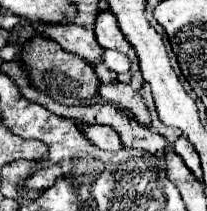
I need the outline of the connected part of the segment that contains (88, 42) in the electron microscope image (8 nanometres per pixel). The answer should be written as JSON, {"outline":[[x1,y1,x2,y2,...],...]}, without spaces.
{"outline":[[32,23,36,25,38,31,46,31,50,39,54,39,62,49,82,57,88,63,102,63,102,53,104,49,98,45,94,31,88,31,80,25,66,23,66,25,42,25,42,23]]}

